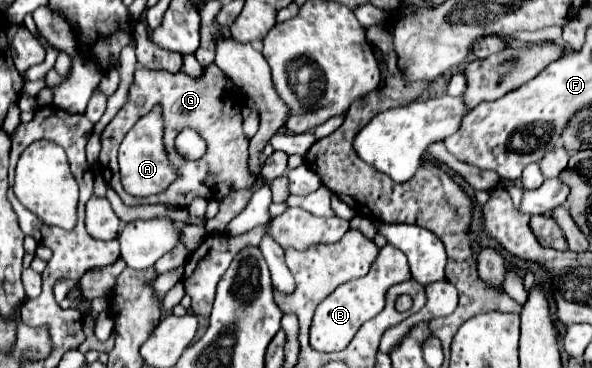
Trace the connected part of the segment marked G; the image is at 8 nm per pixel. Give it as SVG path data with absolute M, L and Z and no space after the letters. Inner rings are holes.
M216 64L208 66L204 70L202 78L190 78L184 72L168 74L168 72L154 72L154 70L146 70L146 68L138 68L134 72L134 82L130 84L126 104L118 110L118 114L102 130L102 136L100 136L102 150L100 150L100 160L98 160L104 180L110 182L110 186L118 192L118 196L122 198L124 204L128 204L128 206L138 204L138 198L130 196L122 188L118 160L116 160L118 146L120 146L122 138L126 136L126 132L142 116L146 116L146 112L150 112L154 106L162 108L164 148L166 148L166 154L168 154L170 162L174 164L174 168L178 168L178 180L174 180L174 184L170 184L170 188L166 188L166 192L160 192L158 196L142 198L140 200L142 204L172 204L172 206L188 208L196 196L220 200L234 190L250 188L254 178L248 172L248 142L250 140L242 132L242 114L240 114L242 102L238 102L236 94L226 92L224 88L226 88L226 76L222 74L222 70L216 68ZM184 126L196 128L200 132L200 136L206 140L208 152L202 160L196 160L196 162L186 160L184 162L182 156L176 154L174 138L176 138L178 130L182 130Z

